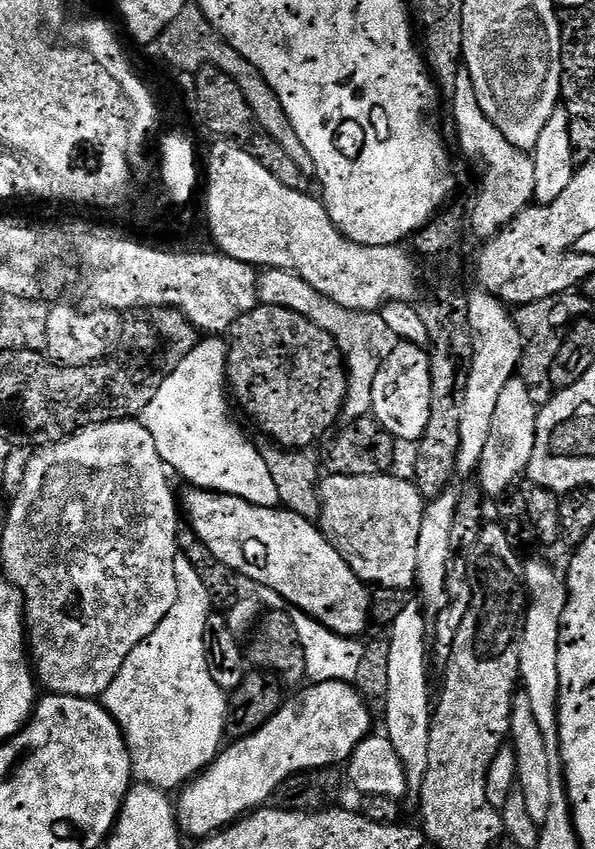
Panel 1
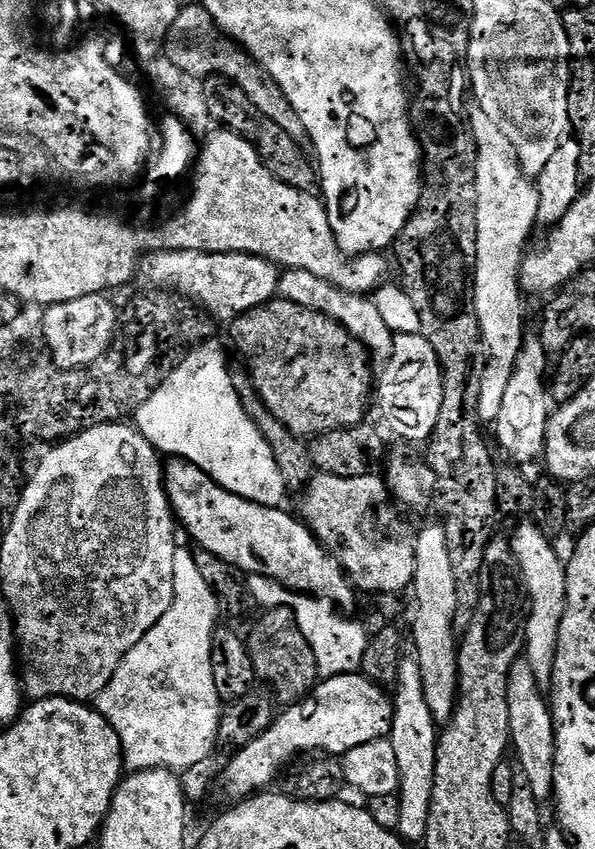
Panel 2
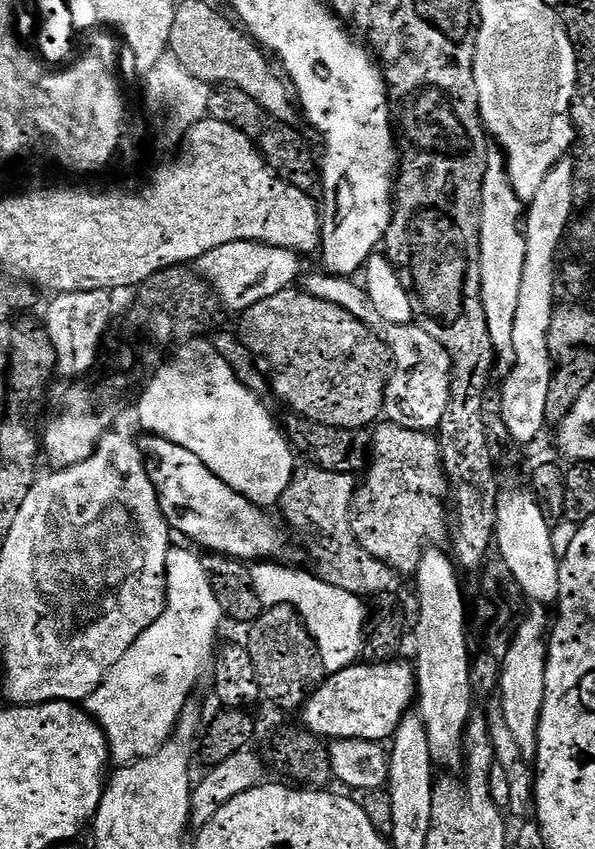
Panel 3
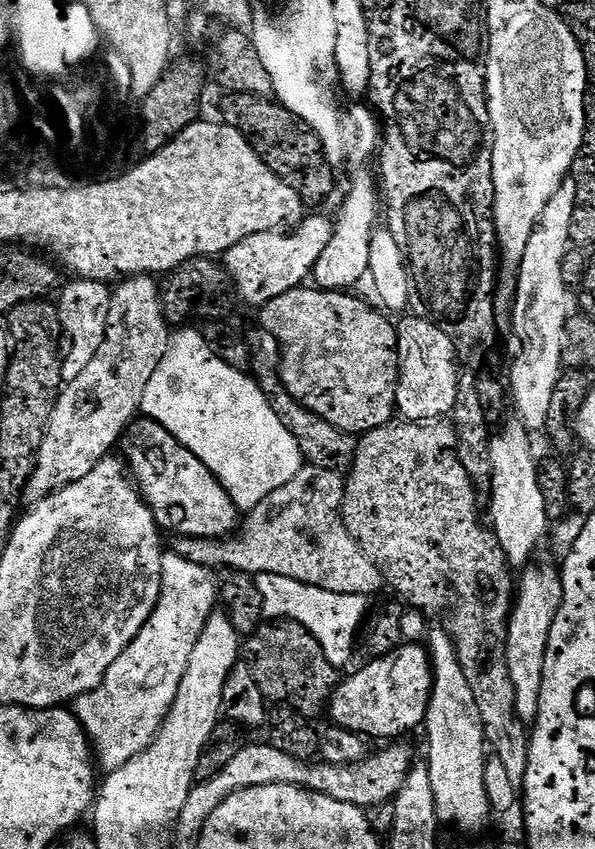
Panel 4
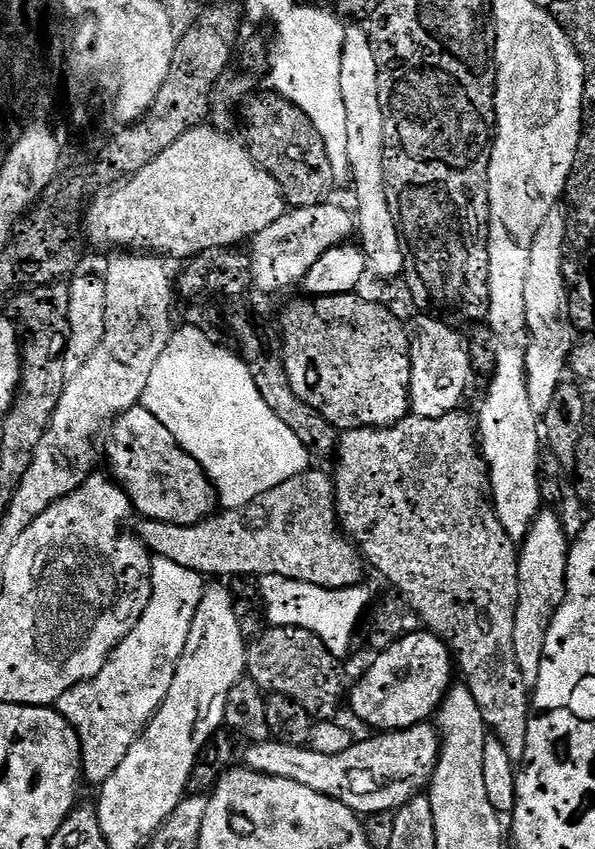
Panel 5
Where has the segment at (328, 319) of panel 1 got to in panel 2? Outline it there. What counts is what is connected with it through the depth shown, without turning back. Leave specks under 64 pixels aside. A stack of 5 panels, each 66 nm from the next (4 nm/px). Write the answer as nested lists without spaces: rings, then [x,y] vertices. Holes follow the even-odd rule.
[[[290,268],[280,273],[279,299],[289,300],[298,306],[306,306],[315,312],[326,314],[331,320],[336,320],[355,340],[361,340],[365,348],[391,349],[394,333],[386,321],[378,314],[378,306],[375,299],[364,294],[343,292],[338,286],[318,278],[318,274],[310,274],[310,270],[298,270]]]

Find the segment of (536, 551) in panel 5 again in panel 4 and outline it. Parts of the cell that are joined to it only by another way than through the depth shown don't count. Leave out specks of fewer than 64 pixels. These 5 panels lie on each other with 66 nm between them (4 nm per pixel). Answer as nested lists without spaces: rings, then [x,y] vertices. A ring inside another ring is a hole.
[[[536,564],[523,569],[514,596],[512,615],[508,617],[508,645],[506,662],[510,670],[510,682],[514,682],[514,706],[516,716],[525,722],[535,721],[538,702],[542,694],[542,674],[546,666],[546,646],[550,642],[550,630],[554,618],[564,601],[564,577],[552,564]]]

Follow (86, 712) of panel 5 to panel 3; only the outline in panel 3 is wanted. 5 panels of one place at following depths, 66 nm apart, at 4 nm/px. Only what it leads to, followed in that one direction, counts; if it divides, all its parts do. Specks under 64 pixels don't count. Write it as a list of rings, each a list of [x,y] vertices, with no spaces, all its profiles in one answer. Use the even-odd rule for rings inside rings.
[[[169,547],[166,554],[168,593],[162,614],[118,658],[98,690],[82,704],[84,711],[104,731],[109,757],[120,766],[153,756],[173,739],[180,718],[185,715],[187,708],[184,707],[217,647],[216,631],[225,614],[222,606],[218,606],[218,598],[214,598],[214,590],[210,590],[210,578],[202,570],[200,556],[188,548]]]

